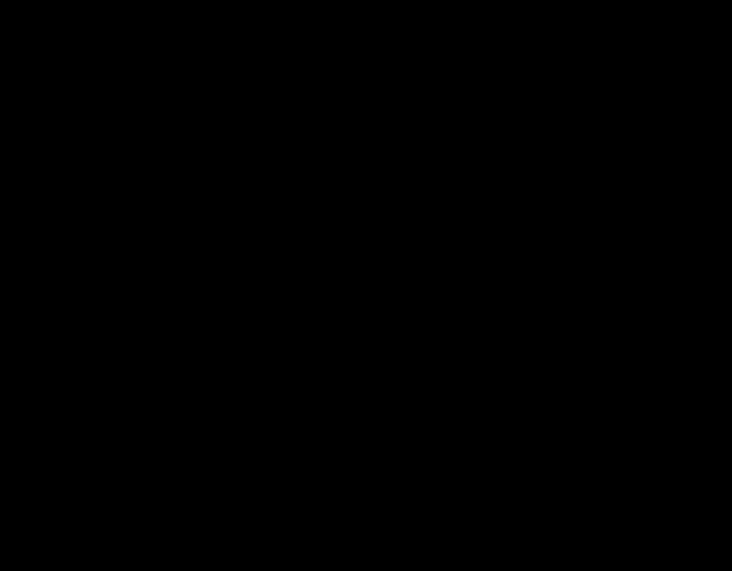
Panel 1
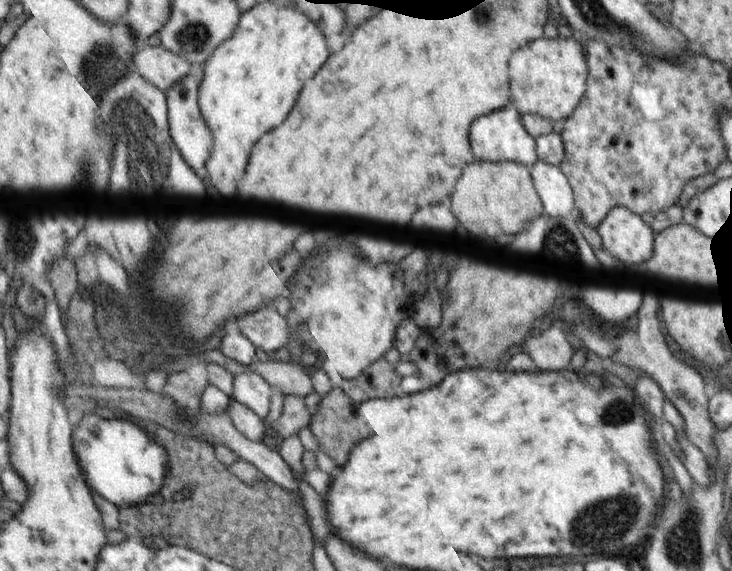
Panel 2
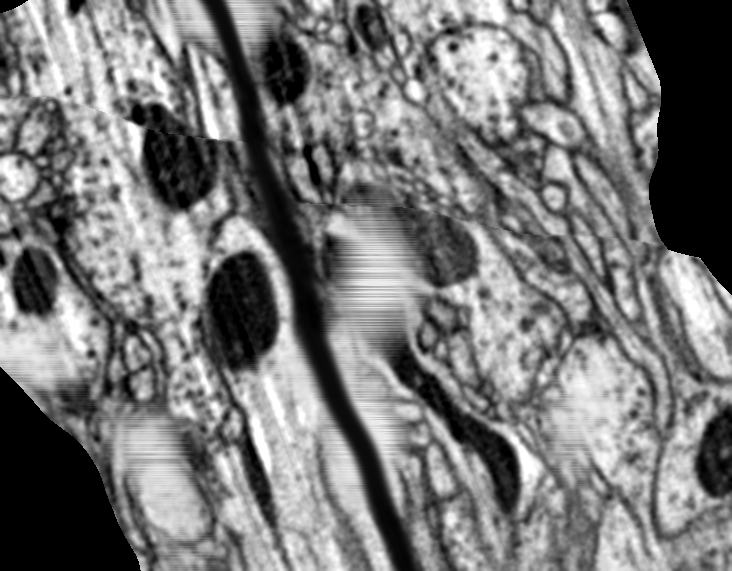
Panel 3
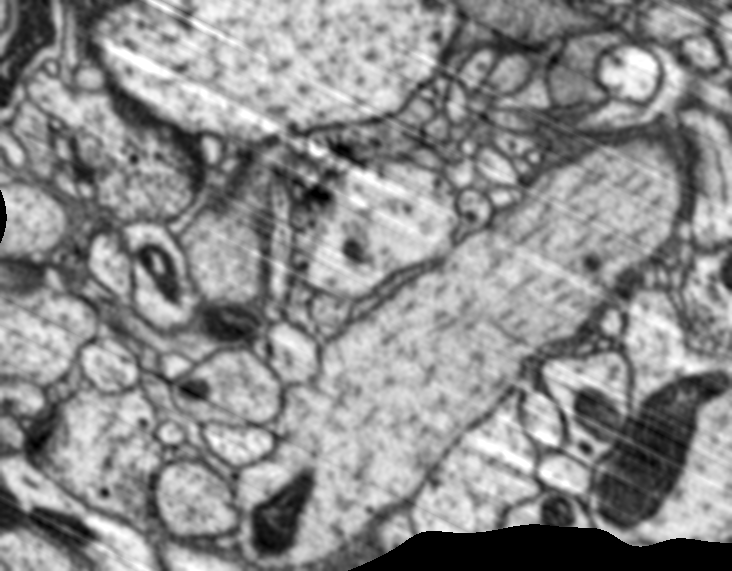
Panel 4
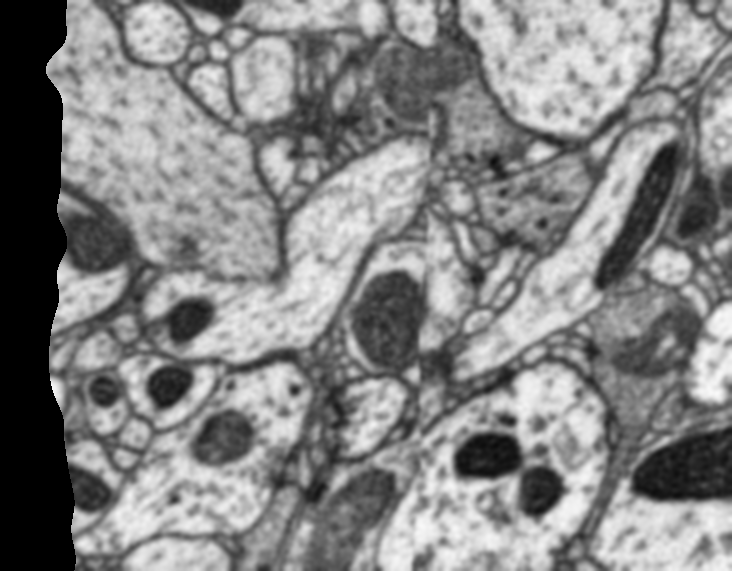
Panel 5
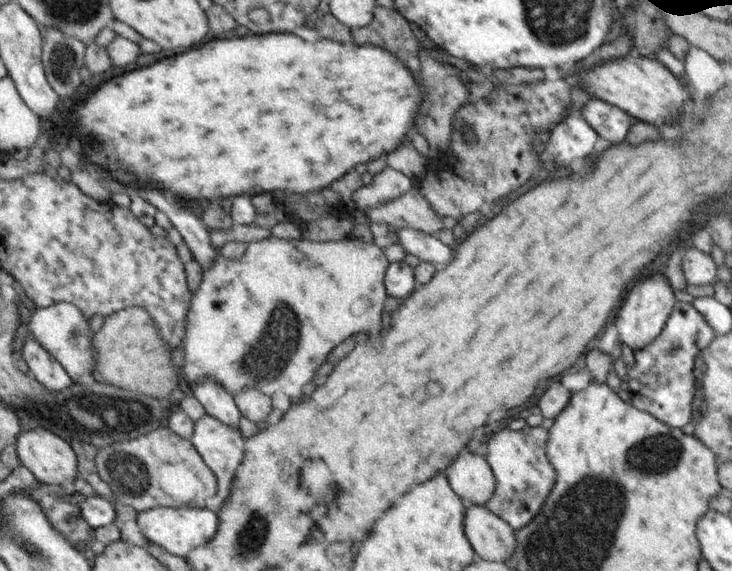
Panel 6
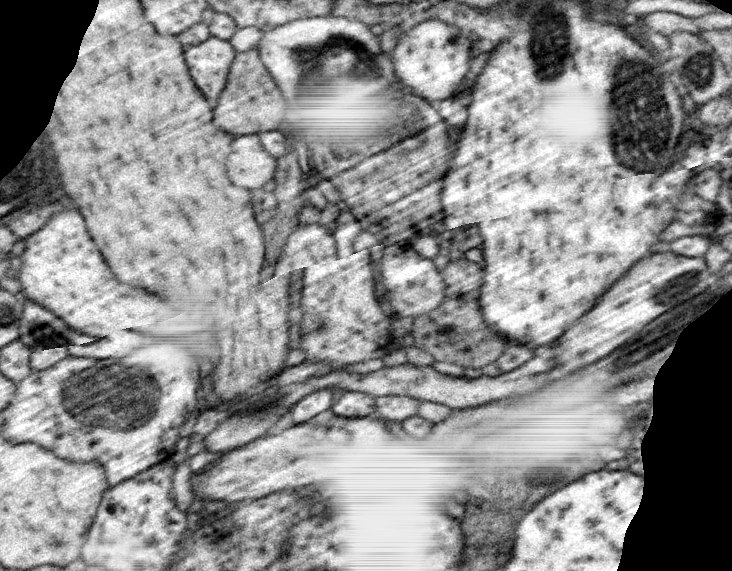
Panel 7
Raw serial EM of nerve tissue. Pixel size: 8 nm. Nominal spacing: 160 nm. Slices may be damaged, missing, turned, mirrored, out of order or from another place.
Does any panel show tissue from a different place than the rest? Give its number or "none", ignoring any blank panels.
3

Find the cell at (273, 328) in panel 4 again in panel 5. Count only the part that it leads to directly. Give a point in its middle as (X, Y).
(278, 157)

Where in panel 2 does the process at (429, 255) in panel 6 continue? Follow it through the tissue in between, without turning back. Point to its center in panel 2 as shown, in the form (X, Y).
(250, 388)

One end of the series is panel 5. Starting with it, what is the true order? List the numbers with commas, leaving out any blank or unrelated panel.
5, 7, 2, 4, 6

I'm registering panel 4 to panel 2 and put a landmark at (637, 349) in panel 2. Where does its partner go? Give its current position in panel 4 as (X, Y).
(89, 186)

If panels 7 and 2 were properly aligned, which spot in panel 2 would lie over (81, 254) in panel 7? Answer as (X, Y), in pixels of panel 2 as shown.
(284, 82)

